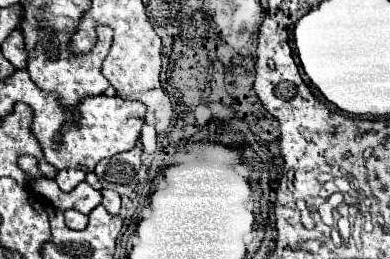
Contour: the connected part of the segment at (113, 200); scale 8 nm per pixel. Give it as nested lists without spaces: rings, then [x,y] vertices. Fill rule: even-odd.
[[[101,190],[103,192],[103,206],[105,206],[105,210],[109,212],[109,214],[119,214],[119,210],[121,210],[121,198],[119,198],[119,194],[117,192],[113,192],[113,190]]]

